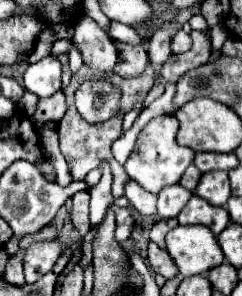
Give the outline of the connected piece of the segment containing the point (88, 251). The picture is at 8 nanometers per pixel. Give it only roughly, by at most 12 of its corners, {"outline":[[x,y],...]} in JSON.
{"outline":[[94,227],[84,237],[82,267],[92,264]]}

